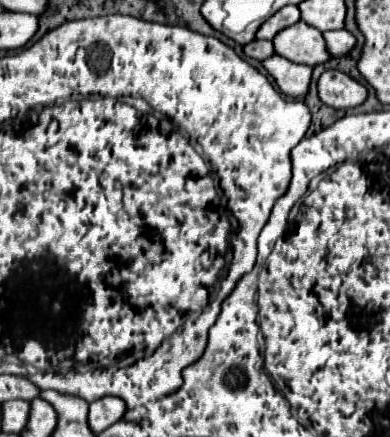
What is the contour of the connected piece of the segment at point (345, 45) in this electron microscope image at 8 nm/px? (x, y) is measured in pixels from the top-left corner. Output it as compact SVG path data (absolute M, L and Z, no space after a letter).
M345 28L343 30L333 30L333 32L325 32L323 38L325 38L325 46L327 46L331 56L343 56L355 46L355 38Z

